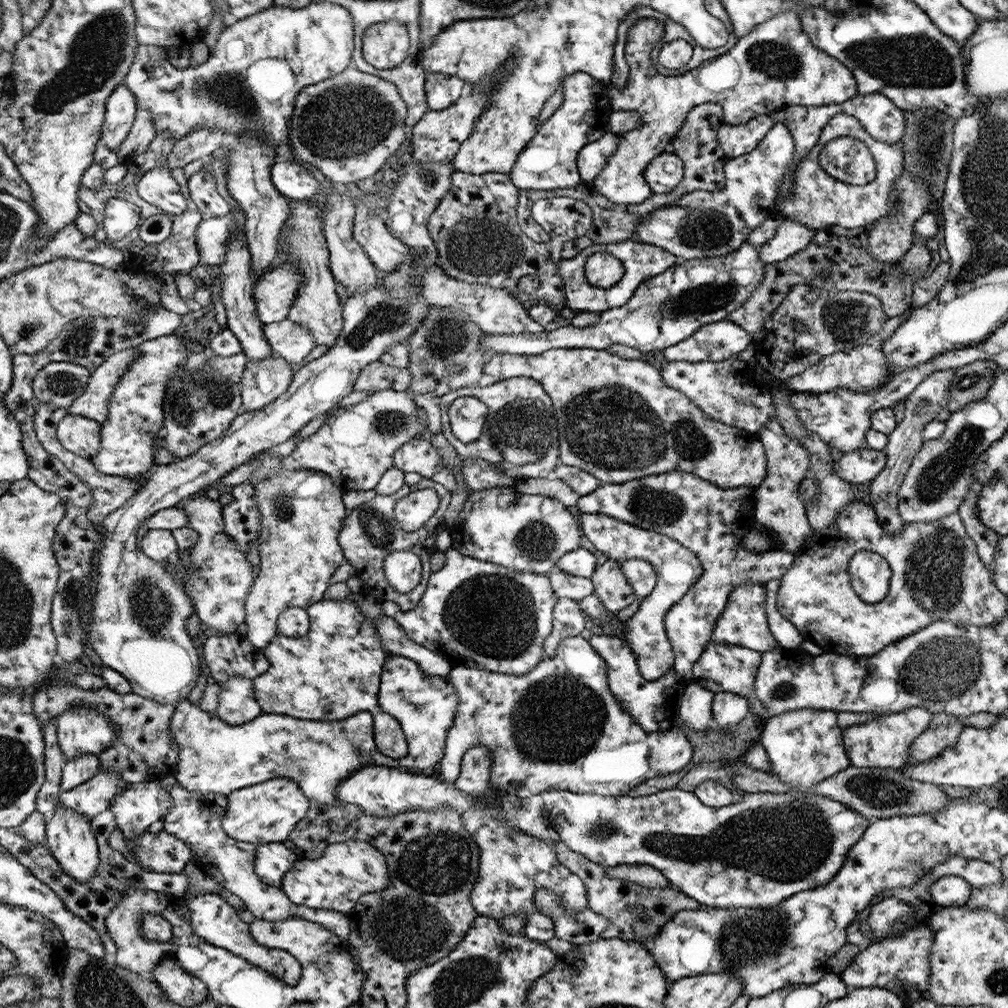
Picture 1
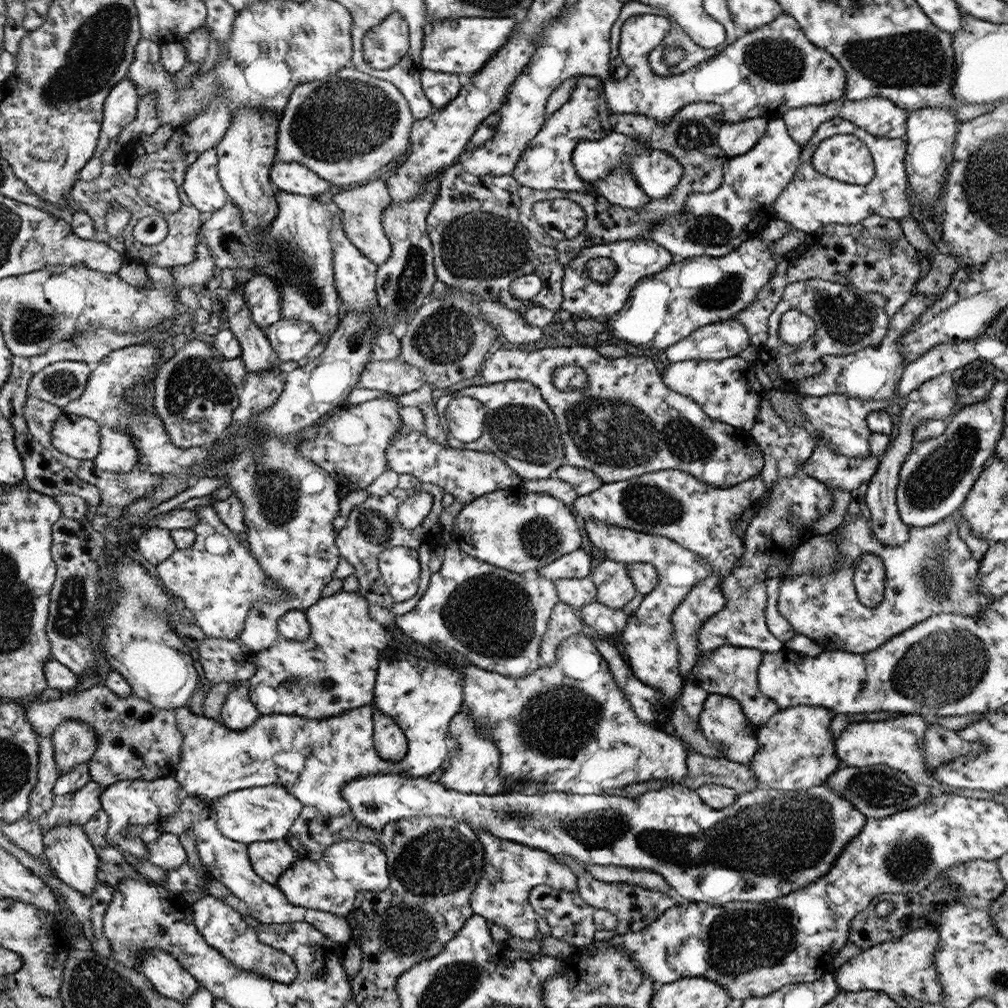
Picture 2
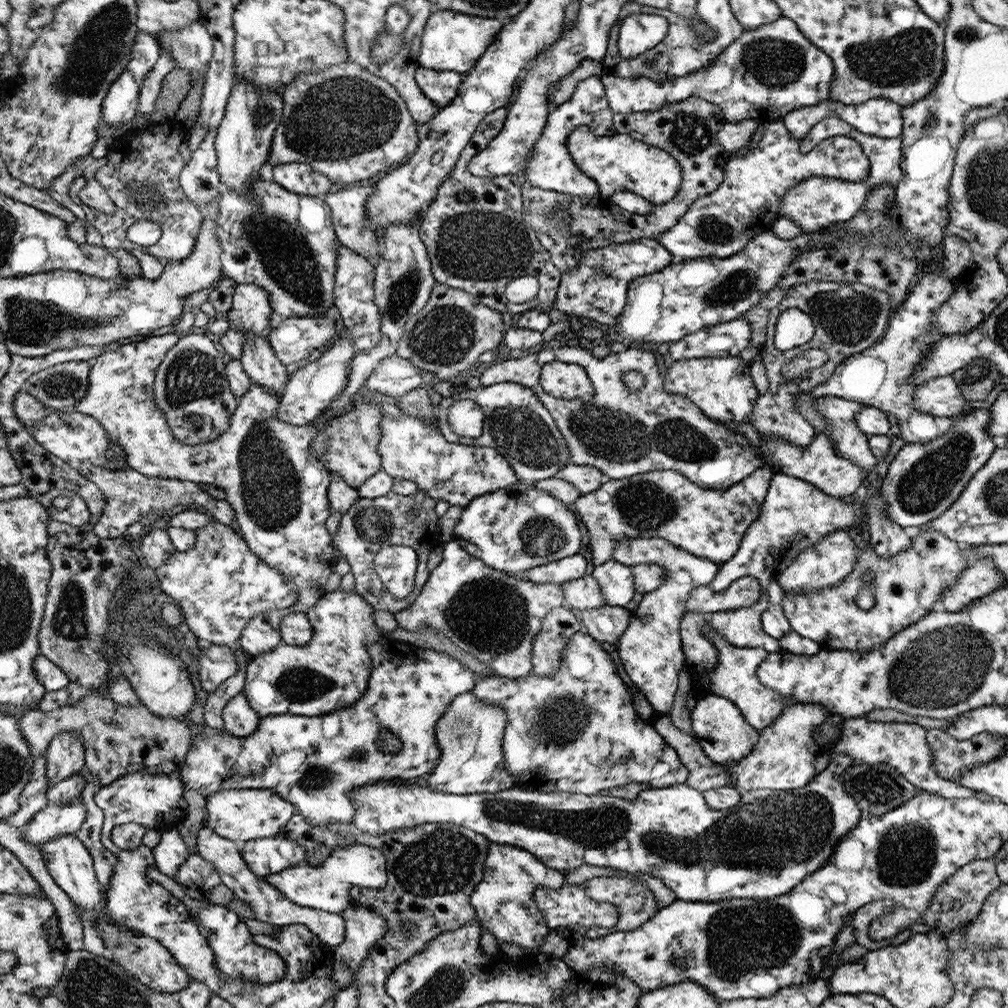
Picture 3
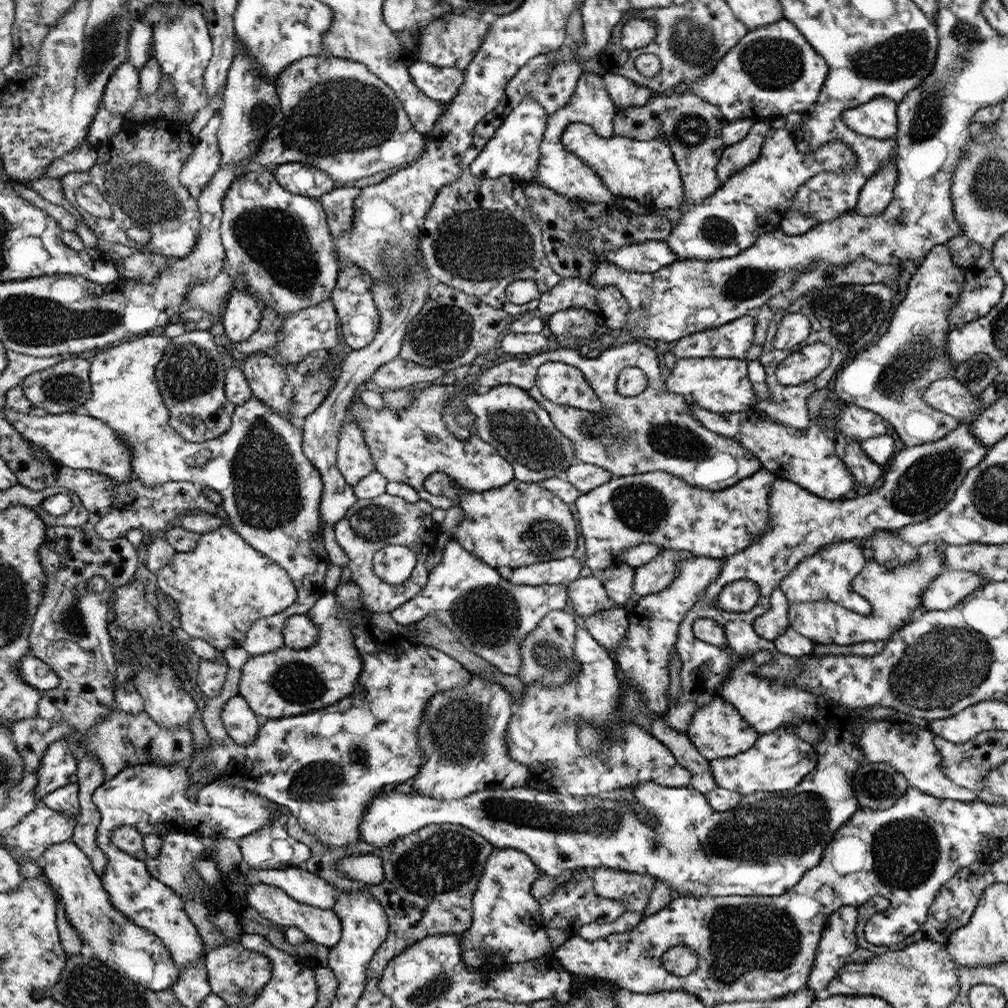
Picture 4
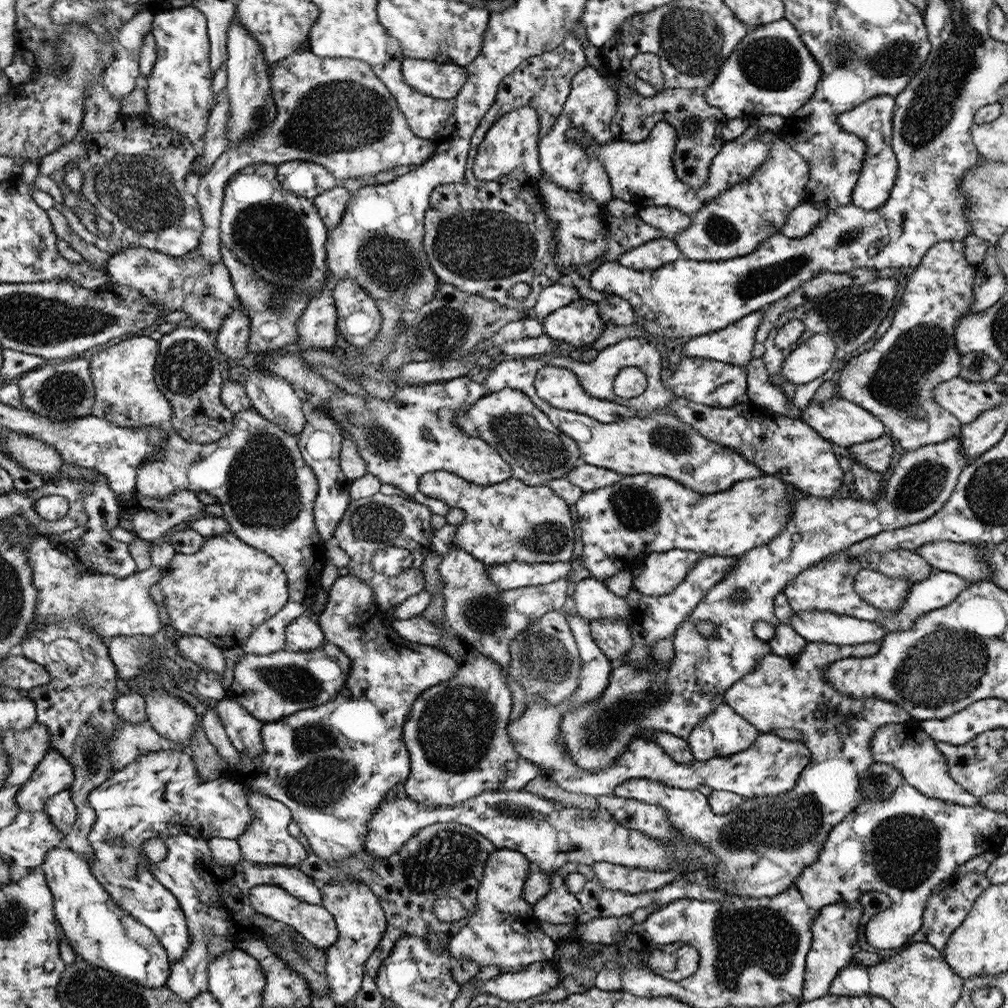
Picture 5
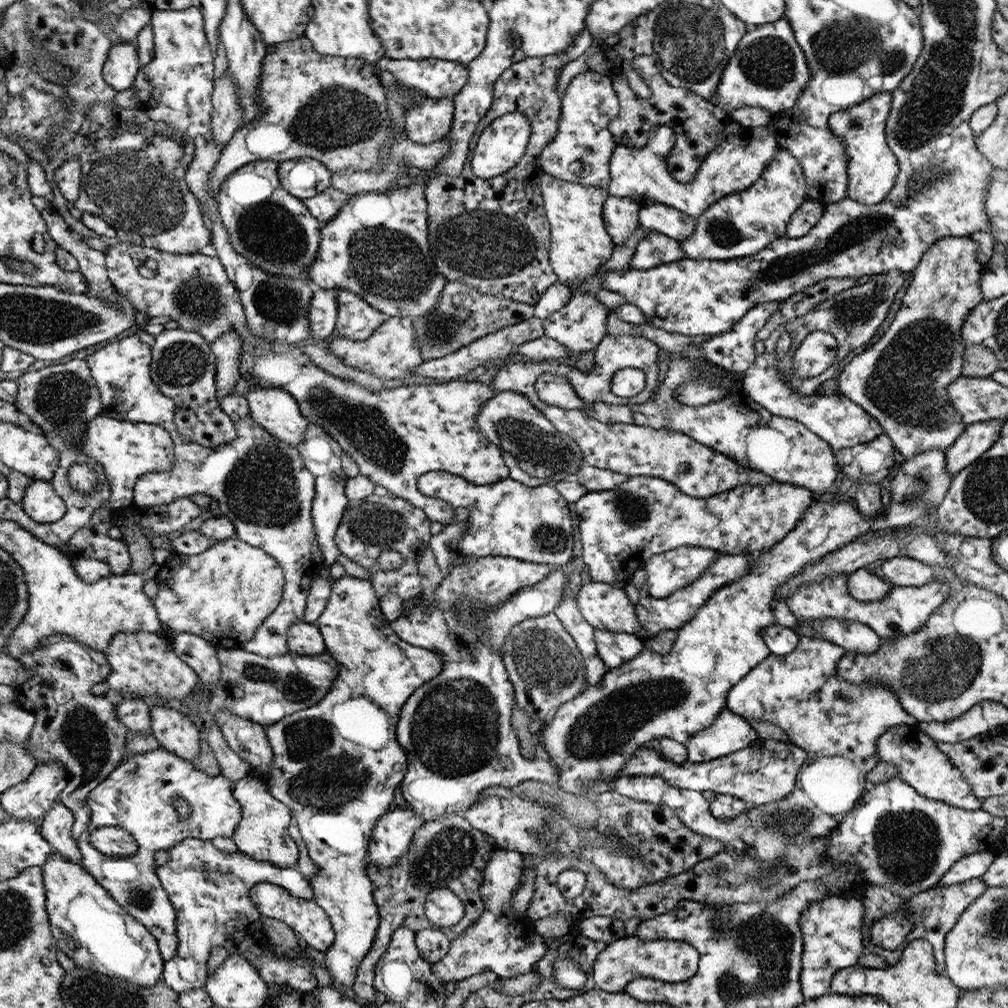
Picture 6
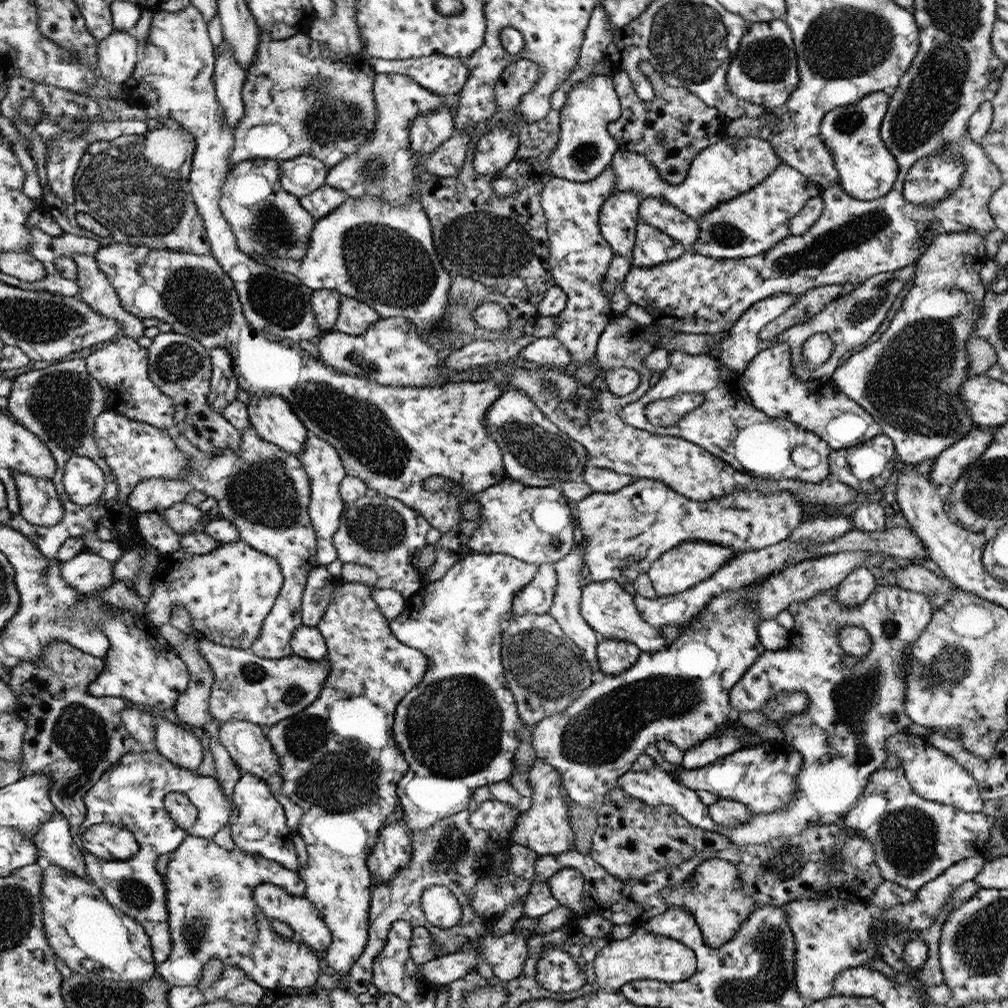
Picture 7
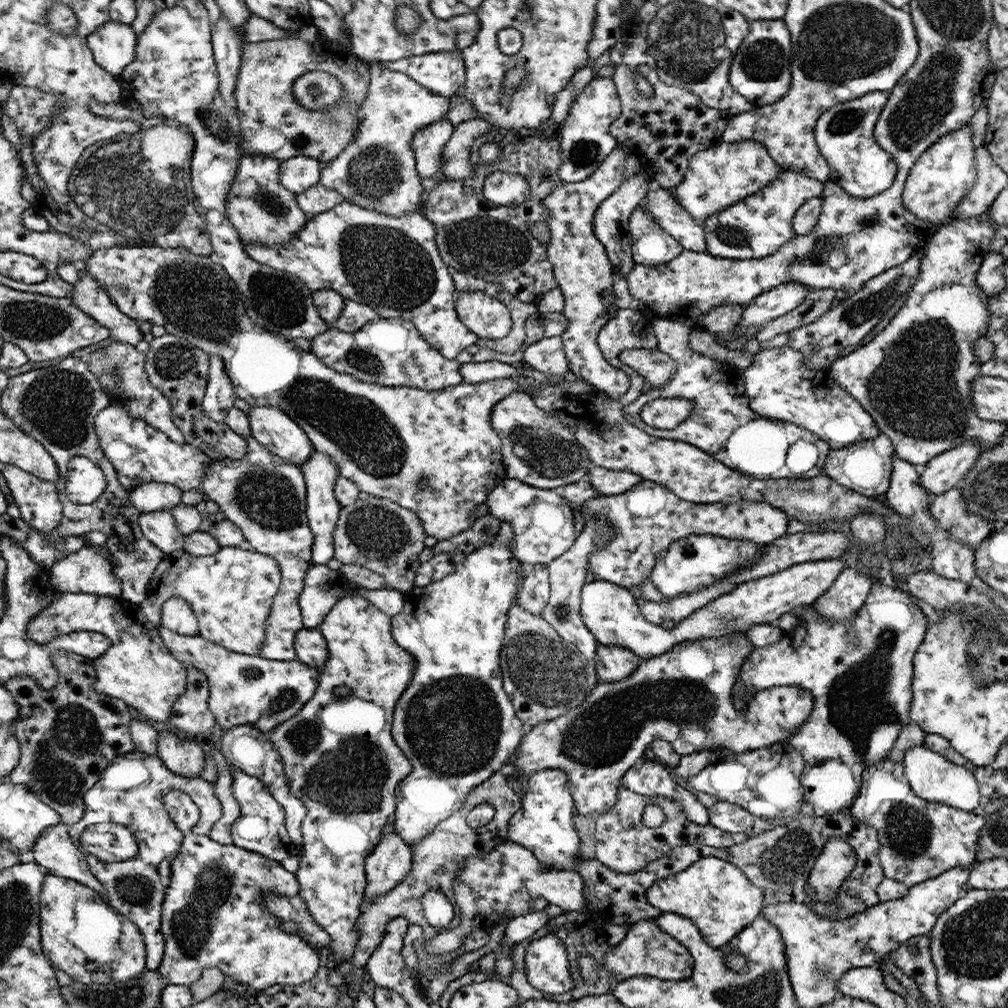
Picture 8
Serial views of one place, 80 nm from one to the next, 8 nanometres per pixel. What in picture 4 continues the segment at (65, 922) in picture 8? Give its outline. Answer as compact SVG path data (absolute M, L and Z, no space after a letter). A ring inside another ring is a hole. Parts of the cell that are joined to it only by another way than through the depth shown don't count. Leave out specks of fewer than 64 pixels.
M73 840L51 846L46 851L43 863L49 883L61 893L68 916L81 934L86 951L108 963L114 971L149 990L168 990L178 984L181 980L181 968L174 963L161 938L134 924L114 906L102 876L81 846Z

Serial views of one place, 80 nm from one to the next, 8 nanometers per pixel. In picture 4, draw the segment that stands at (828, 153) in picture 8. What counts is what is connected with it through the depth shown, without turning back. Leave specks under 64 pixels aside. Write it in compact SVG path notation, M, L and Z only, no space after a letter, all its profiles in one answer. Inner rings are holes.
M876 97L864 105L846 109L843 119L846 127L857 134L882 141L894 140L900 129L897 102L888 97ZM893 160L881 166L881 172L874 173L860 192L856 210L861 215L880 215L885 212L897 186L897 165Z

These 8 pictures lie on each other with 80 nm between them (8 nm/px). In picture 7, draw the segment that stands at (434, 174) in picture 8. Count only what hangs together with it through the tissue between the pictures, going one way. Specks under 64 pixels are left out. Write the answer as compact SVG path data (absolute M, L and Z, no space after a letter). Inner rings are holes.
M443 106L430 114L421 114L410 124L410 148L417 154L435 152L455 133L453 112Z

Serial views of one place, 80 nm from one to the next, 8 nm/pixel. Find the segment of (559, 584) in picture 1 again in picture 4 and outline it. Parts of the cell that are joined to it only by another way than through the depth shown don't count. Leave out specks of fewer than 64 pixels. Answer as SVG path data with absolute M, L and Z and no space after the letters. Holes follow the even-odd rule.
M598 575L578 577L566 586L567 594L572 600L575 614L583 617L614 609L616 606L609 597L604 583Z

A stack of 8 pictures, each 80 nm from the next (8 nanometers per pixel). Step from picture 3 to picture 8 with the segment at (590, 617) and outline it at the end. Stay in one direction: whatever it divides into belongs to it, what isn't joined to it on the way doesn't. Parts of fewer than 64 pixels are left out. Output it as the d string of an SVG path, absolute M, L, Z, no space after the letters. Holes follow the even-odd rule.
M597 646L596 671L602 682L616 682L628 678L642 659L631 650L619 646Z

